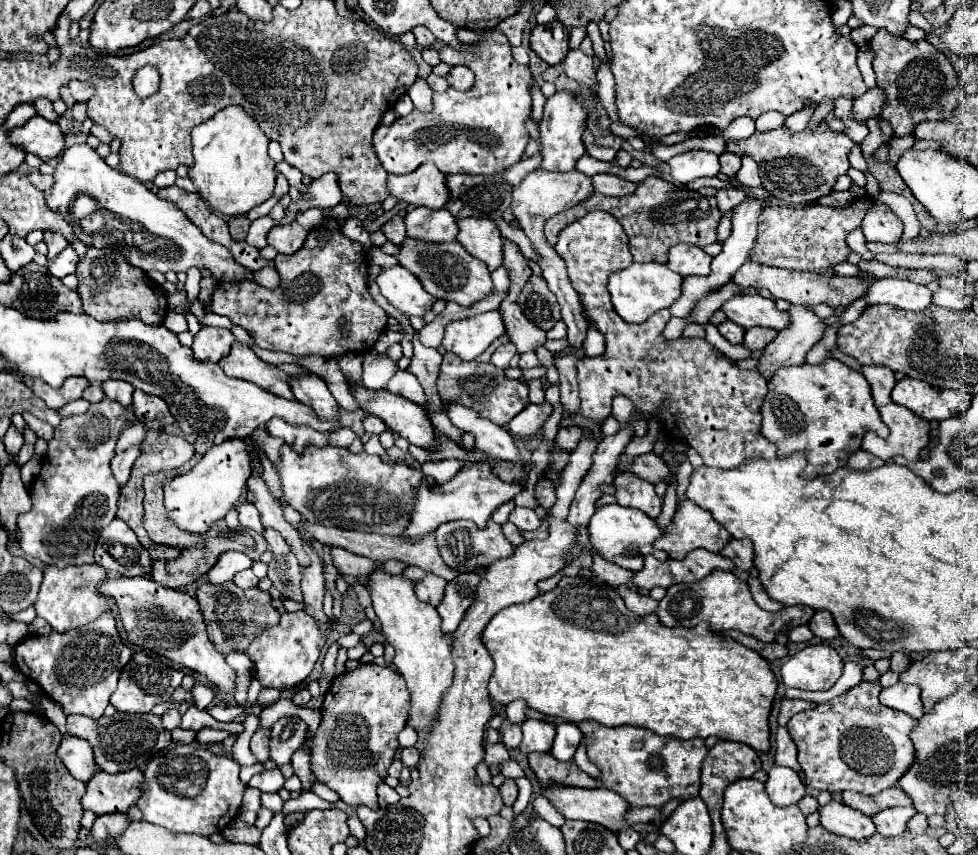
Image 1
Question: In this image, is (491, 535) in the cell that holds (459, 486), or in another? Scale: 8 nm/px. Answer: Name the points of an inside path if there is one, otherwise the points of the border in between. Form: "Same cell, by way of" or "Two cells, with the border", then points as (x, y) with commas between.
Two cells, with the border (435, 532), (442, 524), (454, 520), (473, 520), (476, 526), (479, 526), (480, 528), (484, 529), (486, 527), (487, 521), (491, 519)

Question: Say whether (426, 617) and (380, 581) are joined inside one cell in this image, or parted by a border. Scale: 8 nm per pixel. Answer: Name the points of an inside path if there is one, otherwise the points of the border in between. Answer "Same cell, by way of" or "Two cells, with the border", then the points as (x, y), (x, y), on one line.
Same cell, by way of (398, 605)

